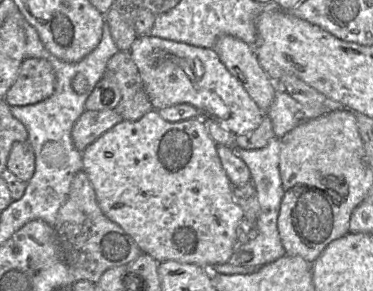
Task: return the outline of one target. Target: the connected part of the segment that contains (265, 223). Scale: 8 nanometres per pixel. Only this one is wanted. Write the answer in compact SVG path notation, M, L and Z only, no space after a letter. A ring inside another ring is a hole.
M278 202L276 209L273 209L272 205L271 210L267 208L259 213L253 225L258 231L256 238L249 240L242 246L238 241L235 243L235 251L252 254L252 259L243 266L262 267L286 254L277 227L280 203ZM268 212L269 215L267 215Z

